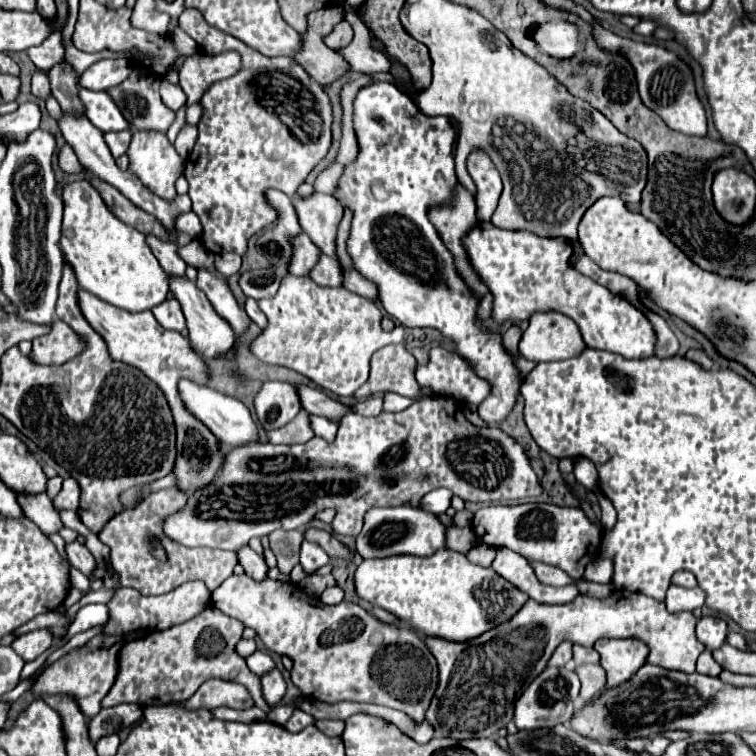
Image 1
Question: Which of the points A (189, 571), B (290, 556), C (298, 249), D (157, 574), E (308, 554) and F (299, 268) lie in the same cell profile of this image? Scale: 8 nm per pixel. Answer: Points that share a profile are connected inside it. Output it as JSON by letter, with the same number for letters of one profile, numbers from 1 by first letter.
{"A":1,"B":2,"C":3,"D":1,"E":4,"F":3}

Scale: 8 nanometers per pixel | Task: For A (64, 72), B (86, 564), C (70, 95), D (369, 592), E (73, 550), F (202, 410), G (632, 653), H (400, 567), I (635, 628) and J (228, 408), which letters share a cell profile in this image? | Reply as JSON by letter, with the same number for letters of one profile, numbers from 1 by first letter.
{"A":1,"B":2,"C":1,"D":3,"E":2,"F":4,"G":5,"H":3,"I":6,"J":4}

